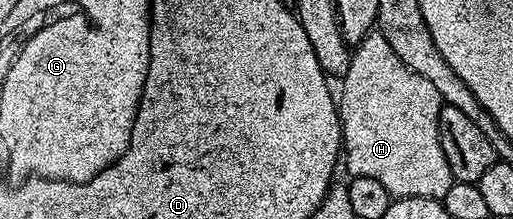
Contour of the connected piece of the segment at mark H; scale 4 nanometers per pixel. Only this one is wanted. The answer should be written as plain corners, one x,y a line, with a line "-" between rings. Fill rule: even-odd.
372,31
358,45
353,46
350,54
350,66
341,77
340,85
342,85
342,97
340,93
338,116
342,119
342,148
344,150
344,169
346,165
347,174
350,177
377,179
394,199
419,197
420,199
441,201
444,195
448,195
448,187
454,185
455,179
448,167
448,159
444,159
444,147
440,147
440,139
438,138
438,120
444,104
440,91
436,91
436,87
432,87
432,83
428,83
428,79
424,79
424,75
416,75
416,71
412,71
412,67
408,67
408,63
404,63
404,59
400,59
400,55
396,55
396,51
392,51
392,43
388,43
388,39
384,39
384,35
377,31

